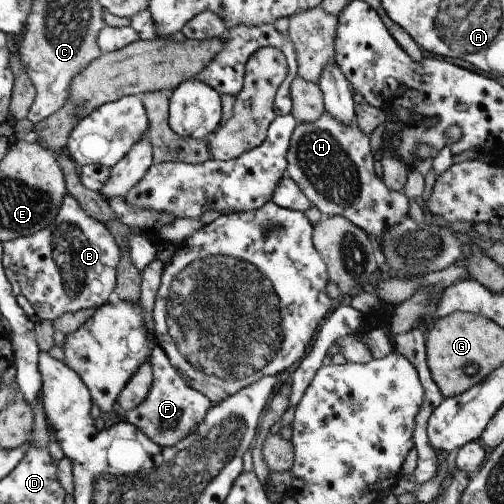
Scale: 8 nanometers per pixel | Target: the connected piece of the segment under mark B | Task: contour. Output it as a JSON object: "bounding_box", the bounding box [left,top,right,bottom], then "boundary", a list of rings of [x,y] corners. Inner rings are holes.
{"bounding_box":[4,194,122,323],"boundary":[[[66,194],[56,216],[55,223],[36,232],[34,235],[20,236],[4,242],[4,271],[10,282],[12,293],[26,316],[33,323],[41,320],[54,320],[66,312],[100,308],[116,288],[118,262],[122,252],[108,228],[97,218],[92,218],[78,206],[78,202]]]}

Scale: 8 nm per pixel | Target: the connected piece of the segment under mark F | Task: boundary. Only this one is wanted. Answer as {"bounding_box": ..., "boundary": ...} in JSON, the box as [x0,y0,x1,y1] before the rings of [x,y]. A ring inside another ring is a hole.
{"bounding_box":[124,344,212,447],"boundary":[[[154,344],[150,357],[153,382],[148,397],[132,412],[126,412],[124,420],[140,428],[156,444],[168,447],[183,440],[202,423],[208,410],[212,407],[210,400],[203,393],[192,389],[180,374],[170,365],[168,356],[160,346]]]}

